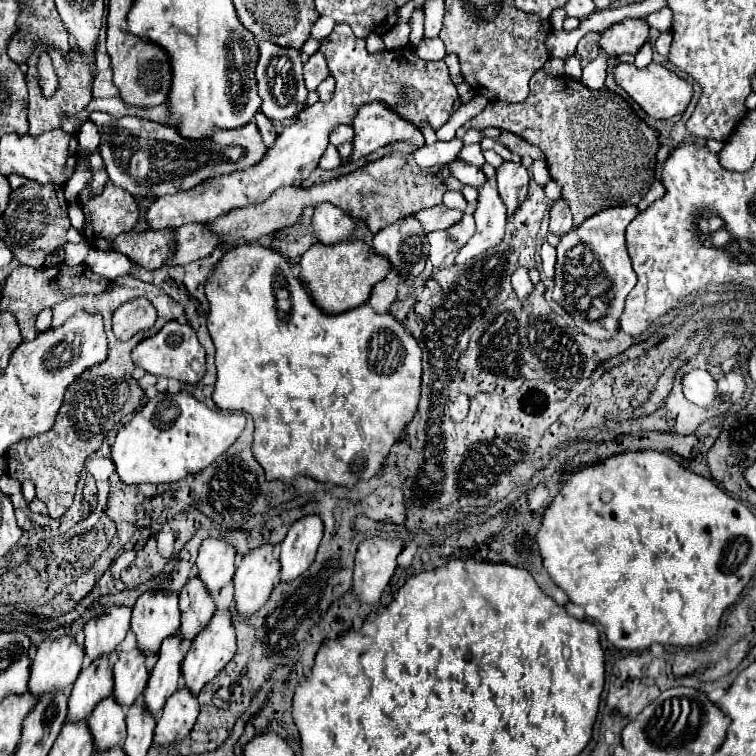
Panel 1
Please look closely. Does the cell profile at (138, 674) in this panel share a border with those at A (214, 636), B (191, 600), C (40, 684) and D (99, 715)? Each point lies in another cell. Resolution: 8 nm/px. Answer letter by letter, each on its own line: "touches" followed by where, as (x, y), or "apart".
A: apart
B: apart
C: apart
D: touches (118, 703)

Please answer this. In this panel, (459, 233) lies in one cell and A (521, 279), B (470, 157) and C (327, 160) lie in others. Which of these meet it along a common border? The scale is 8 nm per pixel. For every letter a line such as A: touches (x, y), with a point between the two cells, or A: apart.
A: apart
B: apart
C: apart

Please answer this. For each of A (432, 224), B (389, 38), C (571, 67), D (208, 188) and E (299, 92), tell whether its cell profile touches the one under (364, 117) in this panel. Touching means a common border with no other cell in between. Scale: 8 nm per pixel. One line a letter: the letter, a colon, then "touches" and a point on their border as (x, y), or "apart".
A: apart
B: apart
C: apart
D: touches (390, 107)
E: apart

